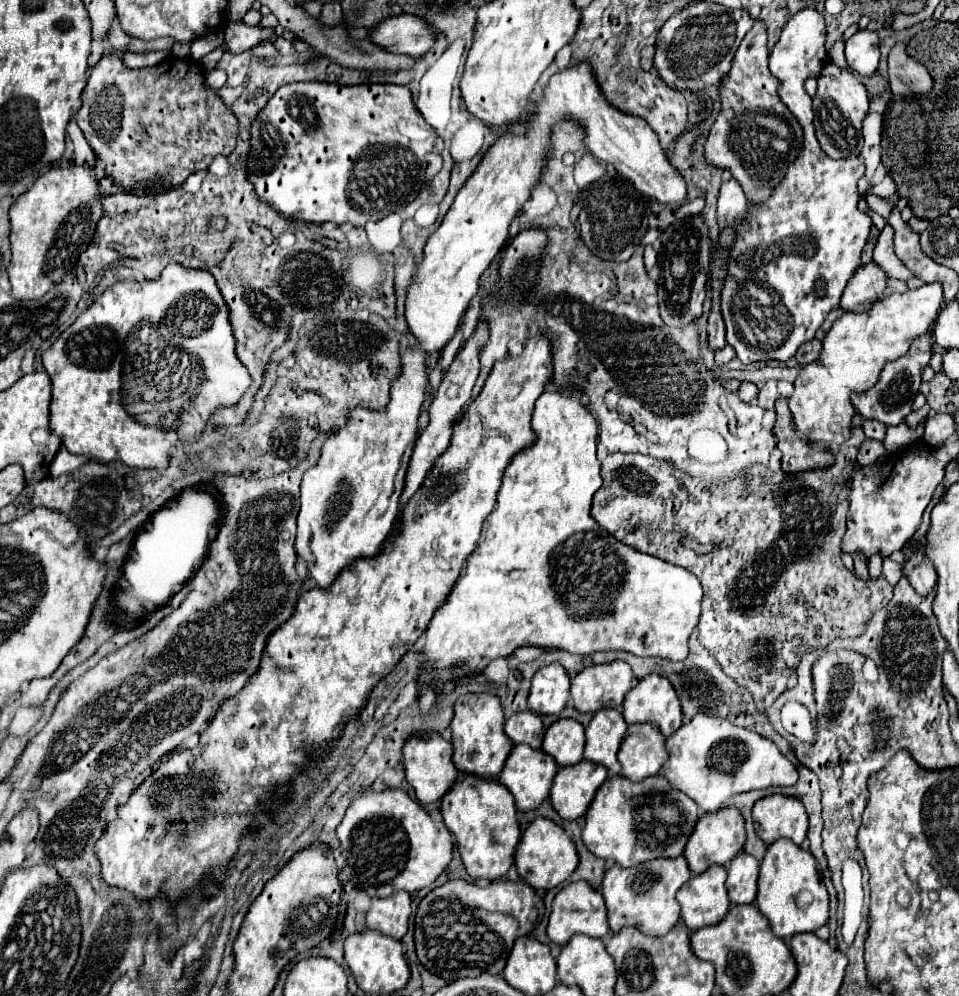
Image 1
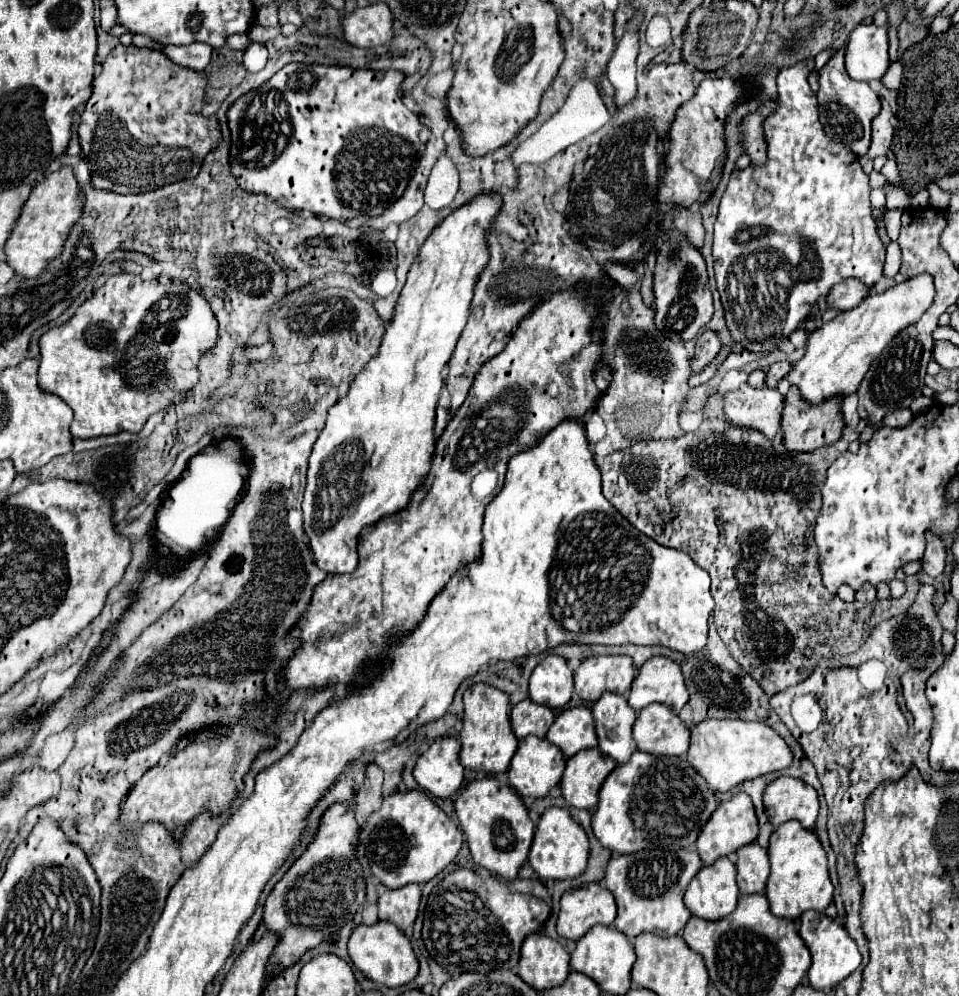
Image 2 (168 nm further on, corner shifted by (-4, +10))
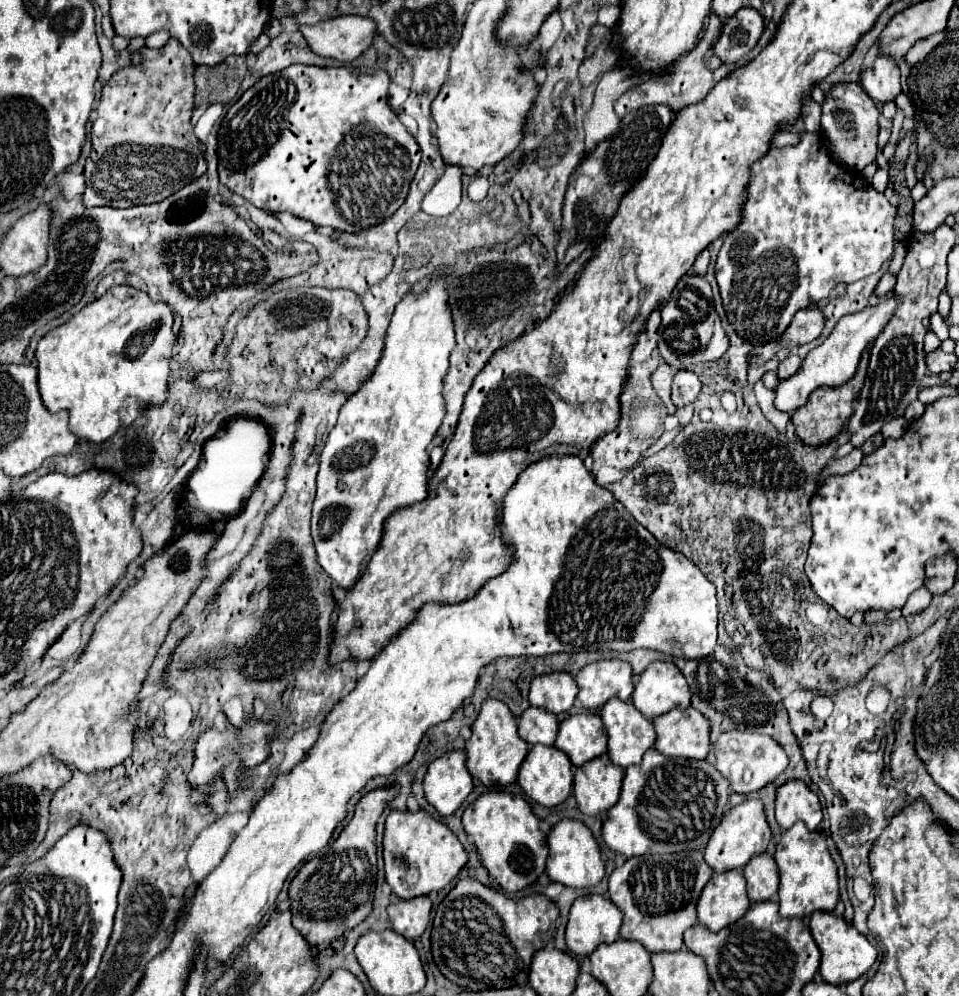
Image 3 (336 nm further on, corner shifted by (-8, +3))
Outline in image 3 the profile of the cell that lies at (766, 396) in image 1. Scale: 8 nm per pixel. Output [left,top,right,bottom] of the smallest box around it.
[778,352,802,380]

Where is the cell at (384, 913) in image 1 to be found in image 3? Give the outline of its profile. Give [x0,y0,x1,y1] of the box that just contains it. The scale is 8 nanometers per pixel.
[388,896,432,940]

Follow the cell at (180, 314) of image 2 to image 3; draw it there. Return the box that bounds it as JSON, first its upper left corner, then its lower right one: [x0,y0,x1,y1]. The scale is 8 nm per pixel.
[36,286,174,442]

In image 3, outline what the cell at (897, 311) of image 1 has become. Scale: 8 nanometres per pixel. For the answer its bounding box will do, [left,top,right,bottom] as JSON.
[774,298,896,412]

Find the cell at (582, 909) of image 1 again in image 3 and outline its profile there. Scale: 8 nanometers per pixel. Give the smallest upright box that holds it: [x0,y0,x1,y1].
[566,896,622,956]

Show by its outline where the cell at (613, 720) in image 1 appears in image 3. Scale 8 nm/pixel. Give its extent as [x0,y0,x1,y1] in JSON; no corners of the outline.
[600,700,656,766]

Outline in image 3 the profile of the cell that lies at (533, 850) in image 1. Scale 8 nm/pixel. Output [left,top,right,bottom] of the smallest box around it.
[546,820,606,888]

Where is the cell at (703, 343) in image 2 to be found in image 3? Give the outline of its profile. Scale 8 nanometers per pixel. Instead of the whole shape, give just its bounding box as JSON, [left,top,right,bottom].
[672,370,700,408]

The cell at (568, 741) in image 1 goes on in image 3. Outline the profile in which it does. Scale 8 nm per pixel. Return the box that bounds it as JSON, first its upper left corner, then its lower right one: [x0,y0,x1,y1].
[556,714,606,766]

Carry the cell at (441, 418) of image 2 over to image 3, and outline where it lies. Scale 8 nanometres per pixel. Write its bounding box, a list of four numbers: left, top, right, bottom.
[430,442,444,472]

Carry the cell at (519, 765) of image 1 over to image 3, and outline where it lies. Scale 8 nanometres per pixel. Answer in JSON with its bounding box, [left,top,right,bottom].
[518,744,574,806]

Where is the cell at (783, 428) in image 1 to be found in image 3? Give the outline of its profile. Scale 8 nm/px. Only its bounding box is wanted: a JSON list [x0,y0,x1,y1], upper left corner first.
[792,348,870,446]

